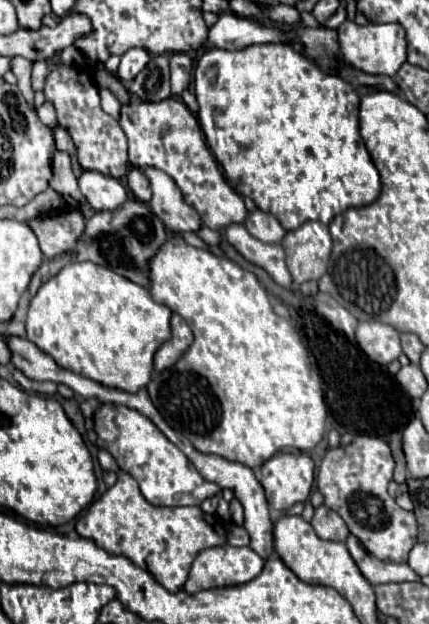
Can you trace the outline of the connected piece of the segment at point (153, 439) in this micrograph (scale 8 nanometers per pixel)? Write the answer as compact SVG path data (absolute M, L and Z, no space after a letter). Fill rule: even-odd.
M102 404L94 414L94 430L98 434L98 446L108 450L118 468L130 474L144 498L154 506L200 506L206 498L220 496L222 488L208 482L192 466L192 462L172 444L144 414L128 406Z

